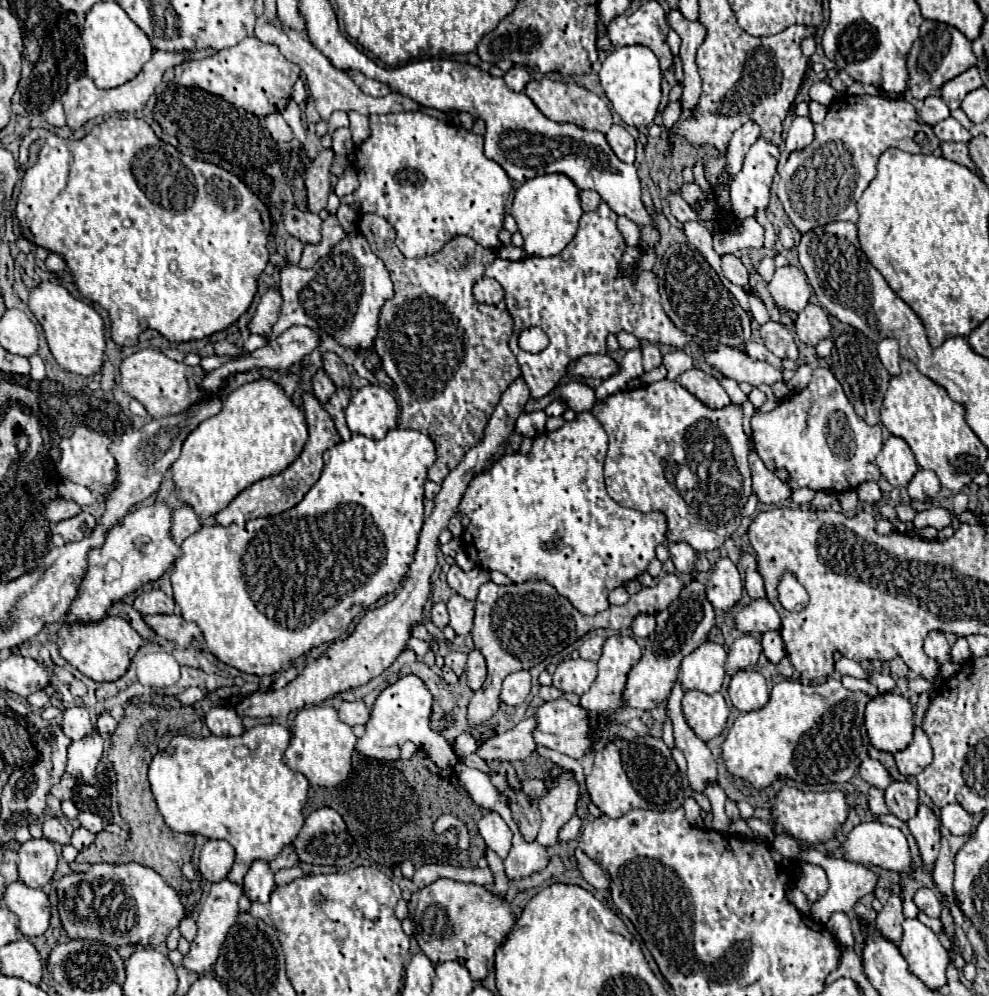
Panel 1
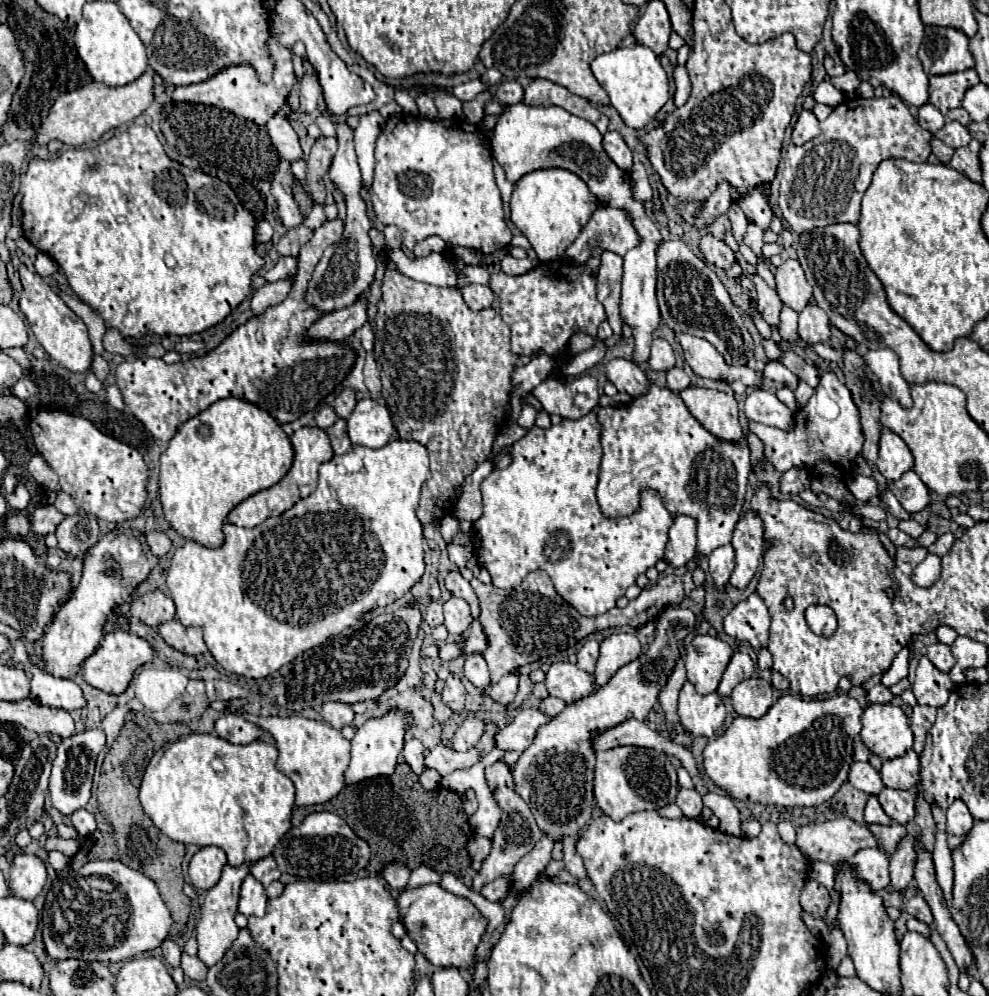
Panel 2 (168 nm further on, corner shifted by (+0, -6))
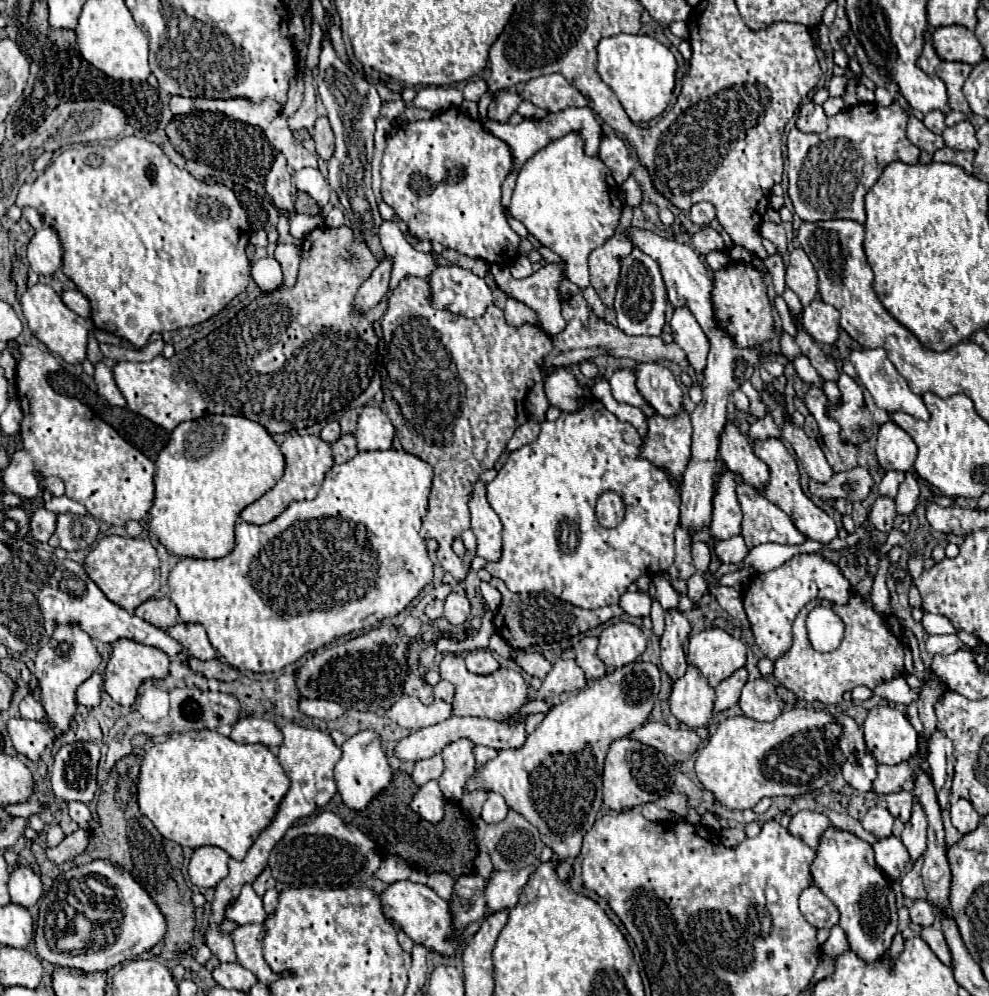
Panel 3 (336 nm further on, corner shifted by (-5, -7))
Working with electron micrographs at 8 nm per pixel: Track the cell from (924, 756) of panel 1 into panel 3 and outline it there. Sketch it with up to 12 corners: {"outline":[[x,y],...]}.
{"outline":[[909,762],[877,766],[873,792],[891,794],[915,788]]}

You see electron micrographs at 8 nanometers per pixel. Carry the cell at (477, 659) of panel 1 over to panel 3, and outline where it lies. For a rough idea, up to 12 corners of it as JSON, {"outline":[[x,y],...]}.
{"outline":[[491,650],[465,654],[467,670],[473,674],[491,674],[499,668]]}

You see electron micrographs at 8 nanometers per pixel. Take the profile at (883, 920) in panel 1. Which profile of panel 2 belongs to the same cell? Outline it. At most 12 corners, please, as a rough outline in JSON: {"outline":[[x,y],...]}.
{"outline":[[914,837],[890,857],[892,889],[904,893],[914,879]]}

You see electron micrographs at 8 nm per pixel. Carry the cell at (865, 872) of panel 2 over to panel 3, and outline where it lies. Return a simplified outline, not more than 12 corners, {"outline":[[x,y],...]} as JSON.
{"outline":[[897,834],[873,844],[877,866],[895,880],[909,862]]}

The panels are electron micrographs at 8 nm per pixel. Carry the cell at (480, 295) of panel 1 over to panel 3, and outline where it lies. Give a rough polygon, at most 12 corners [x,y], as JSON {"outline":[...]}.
{"outline":[[455,264],[429,274],[433,308],[479,318],[493,304],[485,280]]}

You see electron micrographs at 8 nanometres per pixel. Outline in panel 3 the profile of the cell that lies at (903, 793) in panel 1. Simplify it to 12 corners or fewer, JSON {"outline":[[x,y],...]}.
{"outline":[[911,792],[885,794],[887,810],[903,824],[911,816]]}

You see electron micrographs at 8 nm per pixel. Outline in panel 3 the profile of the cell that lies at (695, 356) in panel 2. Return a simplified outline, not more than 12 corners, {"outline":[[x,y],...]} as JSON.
{"outline":[[675,308],[669,326],[695,372],[703,372],[709,342],[689,308]]}

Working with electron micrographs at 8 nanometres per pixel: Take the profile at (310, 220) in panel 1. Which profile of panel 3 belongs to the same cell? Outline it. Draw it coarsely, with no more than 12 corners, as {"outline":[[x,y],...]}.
{"outline":[[275,154],[265,178],[273,204],[293,214],[291,176],[285,156]]}

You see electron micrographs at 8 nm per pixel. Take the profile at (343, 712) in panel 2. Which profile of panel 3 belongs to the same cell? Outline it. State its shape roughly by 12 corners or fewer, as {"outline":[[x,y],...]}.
{"outline":[[299,698],[299,710],[317,720],[337,720],[337,702]]}

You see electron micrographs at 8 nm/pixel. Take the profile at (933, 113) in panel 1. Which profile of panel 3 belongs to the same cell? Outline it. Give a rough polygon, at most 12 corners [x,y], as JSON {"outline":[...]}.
{"outline":[[937,110],[925,114],[931,132],[943,134],[945,116]]}

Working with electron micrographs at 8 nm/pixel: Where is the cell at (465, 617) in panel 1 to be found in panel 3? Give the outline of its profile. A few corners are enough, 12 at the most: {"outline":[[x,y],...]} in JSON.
{"outline":[[451,592],[445,600],[445,618],[463,626],[469,618],[465,594]]}

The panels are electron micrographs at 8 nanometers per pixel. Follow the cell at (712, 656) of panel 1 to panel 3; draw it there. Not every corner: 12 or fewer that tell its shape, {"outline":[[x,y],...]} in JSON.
{"outline":[[721,628],[691,636],[687,662],[711,688],[743,668],[747,646]]}

